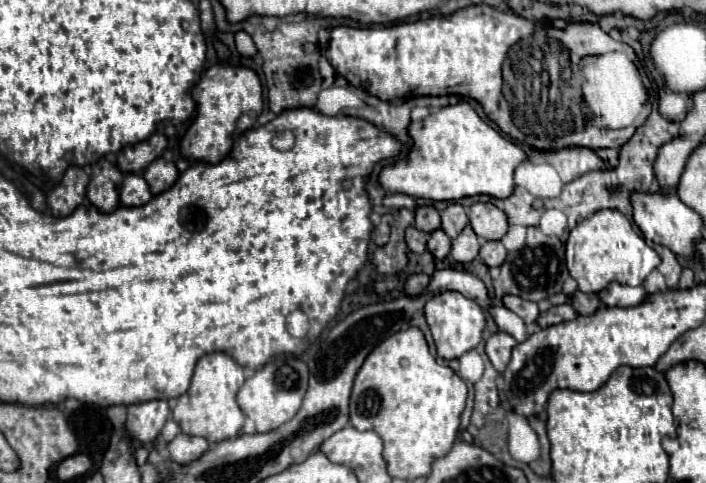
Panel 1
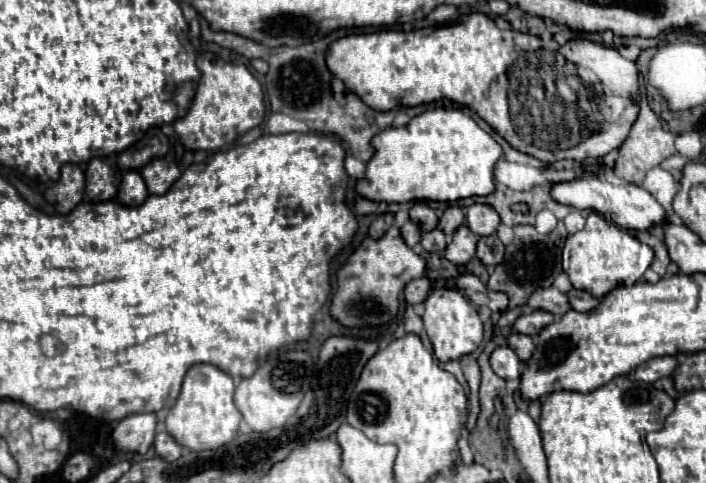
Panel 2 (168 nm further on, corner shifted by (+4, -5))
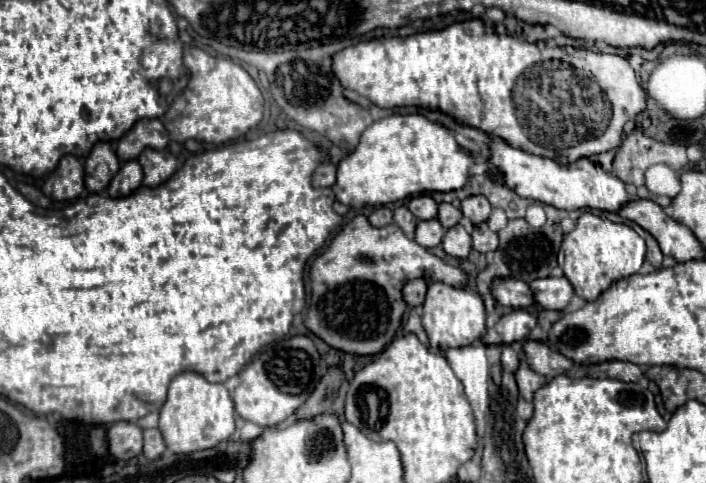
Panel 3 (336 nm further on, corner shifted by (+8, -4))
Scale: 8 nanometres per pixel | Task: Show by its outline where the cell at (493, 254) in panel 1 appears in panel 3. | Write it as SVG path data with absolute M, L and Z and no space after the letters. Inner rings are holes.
M482 222L472 232L472 246L478 252L484 252L484 254L486 252L494 252L498 248L498 234L492 232L486 222Z

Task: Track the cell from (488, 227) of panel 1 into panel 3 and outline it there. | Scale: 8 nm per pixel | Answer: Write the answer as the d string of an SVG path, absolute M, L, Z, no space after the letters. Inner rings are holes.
M468 196L462 200L460 208L462 208L462 214L468 216L474 224L486 222L490 212L492 212L492 206L484 196Z

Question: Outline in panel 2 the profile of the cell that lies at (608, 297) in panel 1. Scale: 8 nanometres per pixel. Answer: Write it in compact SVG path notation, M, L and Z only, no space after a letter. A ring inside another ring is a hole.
M570 289L570 291L568 291L568 297L570 297L572 309L576 309L576 311L590 311L590 309L594 309L596 305L600 305L600 299L598 299L598 297L592 297L588 291Z

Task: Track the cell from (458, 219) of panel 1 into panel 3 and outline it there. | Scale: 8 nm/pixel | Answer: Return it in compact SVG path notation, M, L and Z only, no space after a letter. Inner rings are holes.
M442 202L440 208L438 208L438 220L444 228L452 228L454 224L458 224L462 218L462 212L460 208L456 208L454 204L448 204L448 202Z

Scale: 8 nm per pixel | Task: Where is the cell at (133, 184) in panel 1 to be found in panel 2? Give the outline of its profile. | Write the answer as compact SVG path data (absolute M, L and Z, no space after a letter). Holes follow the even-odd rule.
M126 171L116 195L118 203L128 205L128 207L142 205L146 197L148 197L148 191L146 191L144 179L140 177L140 171Z

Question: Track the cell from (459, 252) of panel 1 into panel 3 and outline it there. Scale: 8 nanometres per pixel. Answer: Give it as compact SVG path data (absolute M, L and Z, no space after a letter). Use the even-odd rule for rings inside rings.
M456 224L446 230L442 246L444 246L446 254L450 254L454 258L466 258L472 248L472 240L470 240L470 234L464 230L464 226Z

